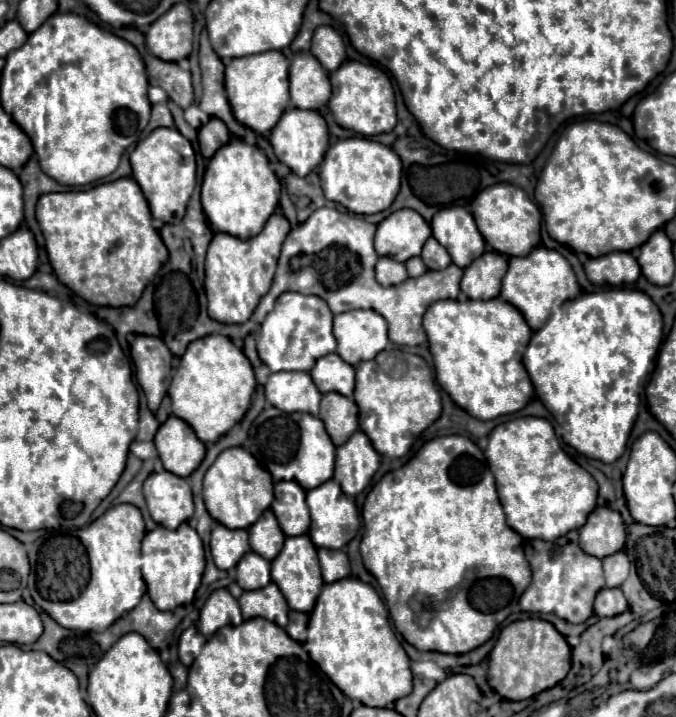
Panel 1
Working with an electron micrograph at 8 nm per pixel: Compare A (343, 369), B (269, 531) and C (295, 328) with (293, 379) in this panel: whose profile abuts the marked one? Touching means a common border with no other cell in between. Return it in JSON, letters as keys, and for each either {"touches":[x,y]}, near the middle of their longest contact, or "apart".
{"A":{"touches":[315,383]},"B":"apart","C":{"touches":[291,370]}}

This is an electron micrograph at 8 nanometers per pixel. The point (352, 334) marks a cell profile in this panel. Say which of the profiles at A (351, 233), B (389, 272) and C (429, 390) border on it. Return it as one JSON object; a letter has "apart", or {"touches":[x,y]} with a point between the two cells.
{"A":{"touches":[373,310]},"B":"apart","C":{"touches":[373,357]}}

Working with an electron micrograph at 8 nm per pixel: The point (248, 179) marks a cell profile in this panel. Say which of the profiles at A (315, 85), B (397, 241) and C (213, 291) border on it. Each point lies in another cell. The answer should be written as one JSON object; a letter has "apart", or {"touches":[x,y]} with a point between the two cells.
{"A":"apart","B":"apart","C":{"touches":[248,238]}}

